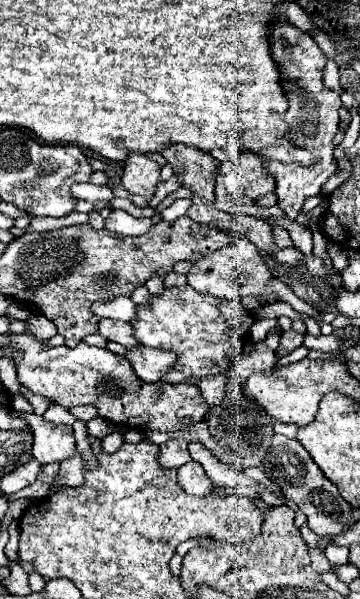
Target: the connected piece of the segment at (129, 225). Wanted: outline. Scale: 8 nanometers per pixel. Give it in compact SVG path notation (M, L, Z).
M112 210L104 228L120 236L140 236L146 232L146 218L134 218L124 210Z

